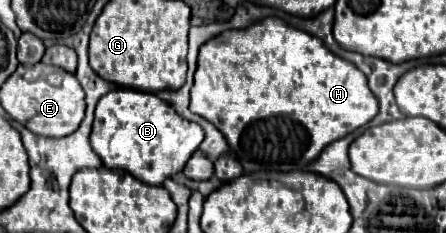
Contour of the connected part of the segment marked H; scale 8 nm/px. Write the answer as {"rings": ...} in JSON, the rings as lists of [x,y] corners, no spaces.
{"rings":[[[270,16],[270,18],[258,20],[252,26],[242,28],[242,30],[226,30],[226,32],[210,38],[208,42],[204,42],[200,46],[198,68],[196,68],[196,74],[194,74],[194,86],[190,90],[190,110],[194,114],[200,114],[206,120],[210,120],[224,134],[224,138],[228,140],[228,146],[234,150],[238,162],[244,166],[244,170],[248,174],[250,172],[256,172],[256,170],[282,170],[282,172],[288,172],[288,170],[304,170],[306,164],[310,164],[324,150],[324,146],[332,144],[334,140],[344,138],[346,134],[354,132],[362,124],[370,122],[378,114],[378,100],[370,92],[368,82],[366,82],[366,76],[352,62],[348,62],[348,60],[332,54],[320,42],[320,38],[316,38],[316,36],[312,36],[312,34],[308,34],[304,30],[296,30],[296,28],[284,24],[280,18]]]}

